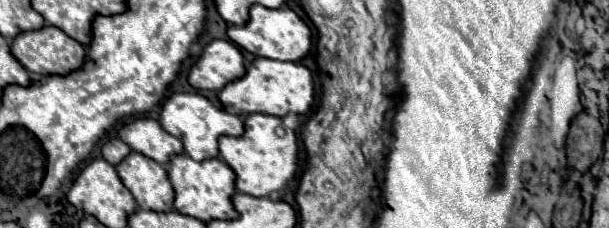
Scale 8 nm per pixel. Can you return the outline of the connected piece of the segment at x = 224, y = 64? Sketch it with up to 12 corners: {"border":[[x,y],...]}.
{"border":[[232,41],[204,47],[190,69],[196,89],[220,91],[246,73]]}

